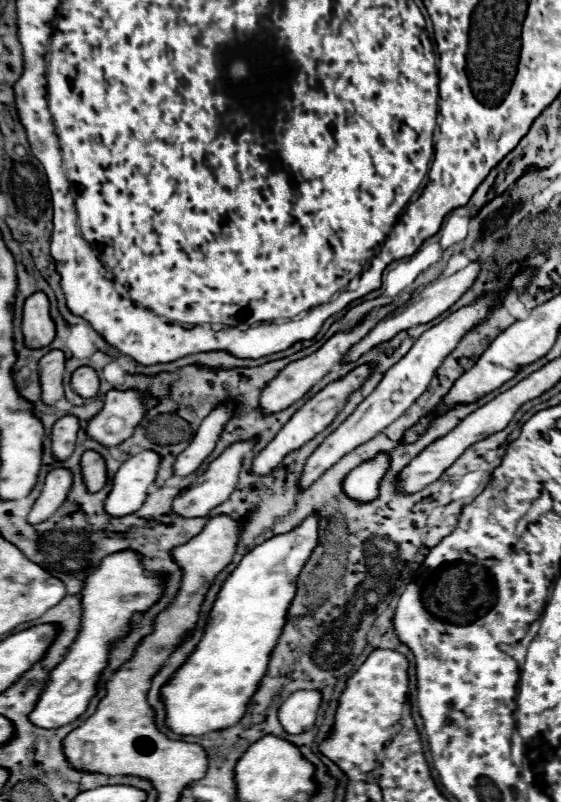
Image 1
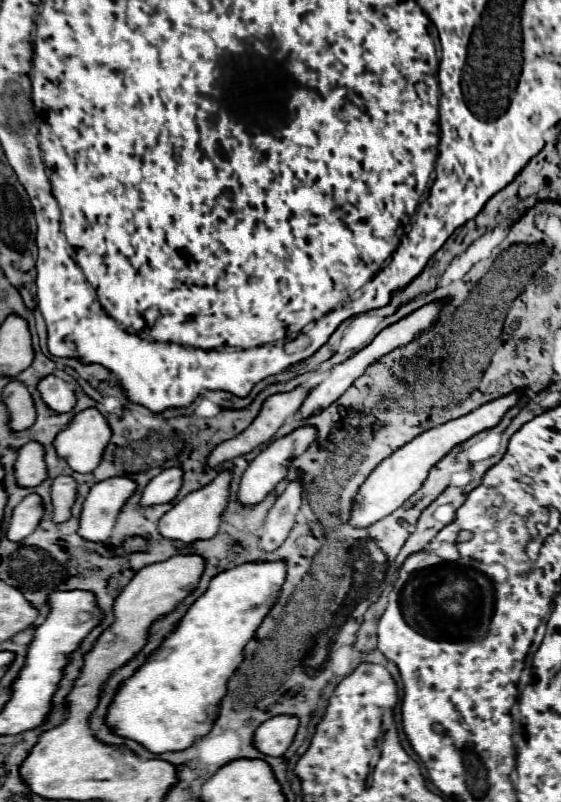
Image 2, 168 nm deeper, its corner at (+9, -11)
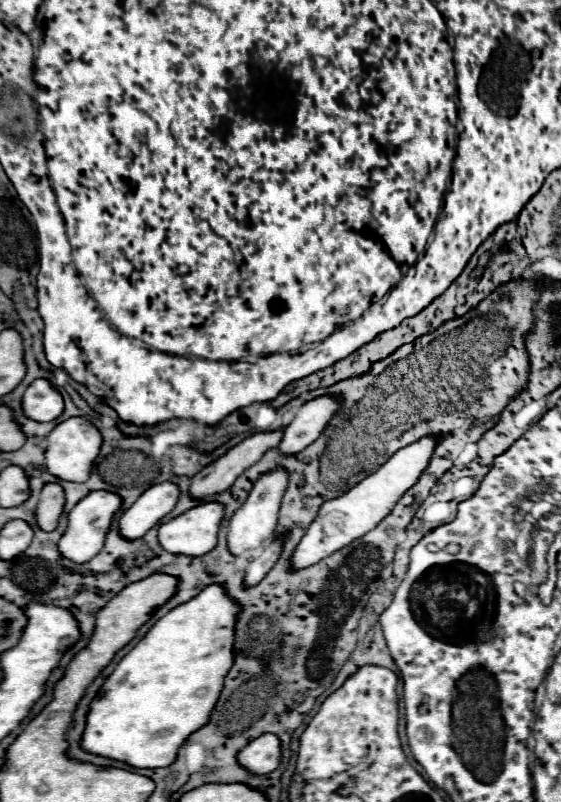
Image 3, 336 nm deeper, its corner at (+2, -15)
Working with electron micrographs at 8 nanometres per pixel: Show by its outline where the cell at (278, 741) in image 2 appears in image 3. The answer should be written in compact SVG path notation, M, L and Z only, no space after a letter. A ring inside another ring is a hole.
M260 735L258 739L250 741L238 755L240 767L250 771L252 775L266 775L274 771L280 763L280 743L274 735Z

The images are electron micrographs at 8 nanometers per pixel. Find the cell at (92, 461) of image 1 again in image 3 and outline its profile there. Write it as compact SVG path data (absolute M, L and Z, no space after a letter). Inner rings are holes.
M48 483L42 489L38 507L36 507L36 521L42 531L54 531L58 525L58 517L62 513L62 487L58 483Z

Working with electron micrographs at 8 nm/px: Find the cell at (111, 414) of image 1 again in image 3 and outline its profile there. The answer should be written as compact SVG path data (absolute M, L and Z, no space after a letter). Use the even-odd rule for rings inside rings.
M70 417L62 423L58 423L46 437L48 449L46 449L46 471L62 481L74 481L82 483L90 477L90 467L94 459L98 457L100 445L102 445L102 435L100 431L86 421L84 417Z

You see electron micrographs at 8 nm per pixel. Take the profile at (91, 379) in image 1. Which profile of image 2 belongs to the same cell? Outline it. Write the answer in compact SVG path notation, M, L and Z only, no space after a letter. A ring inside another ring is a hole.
M49 375L45 379L41 379L39 383L39 391L43 401L57 413L67 413L75 407L77 403L77 395L75 391L69 387L69 383L65 383L63 379Z

